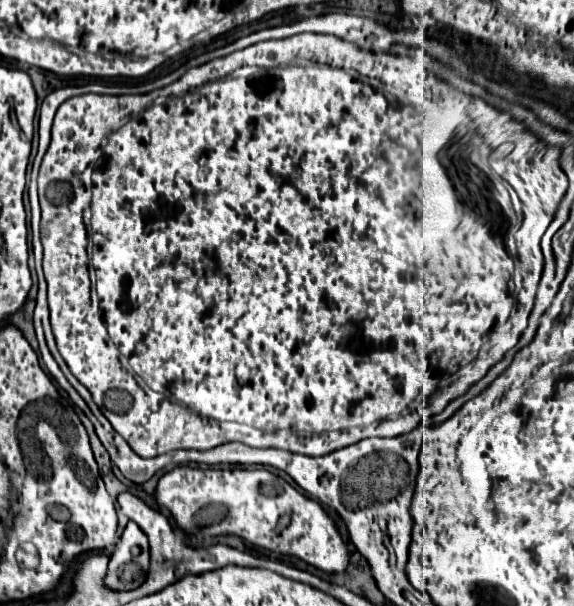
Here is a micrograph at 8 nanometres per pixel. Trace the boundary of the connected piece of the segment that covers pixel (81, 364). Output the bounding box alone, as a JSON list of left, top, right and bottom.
[38,34,532,458]

